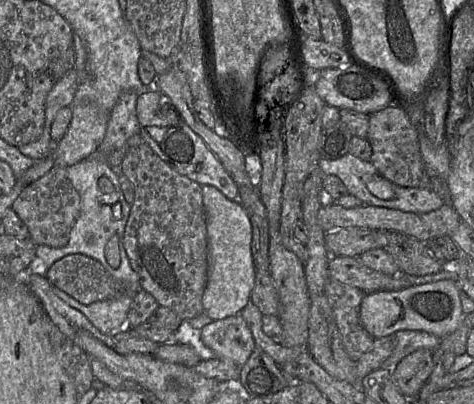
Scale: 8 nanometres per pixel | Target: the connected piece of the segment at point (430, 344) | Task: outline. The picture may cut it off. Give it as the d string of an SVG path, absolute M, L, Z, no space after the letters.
M400 330L394 333L396 346L380 368L393 369L404 357L419 350L435 350L440 338L420 330Z

